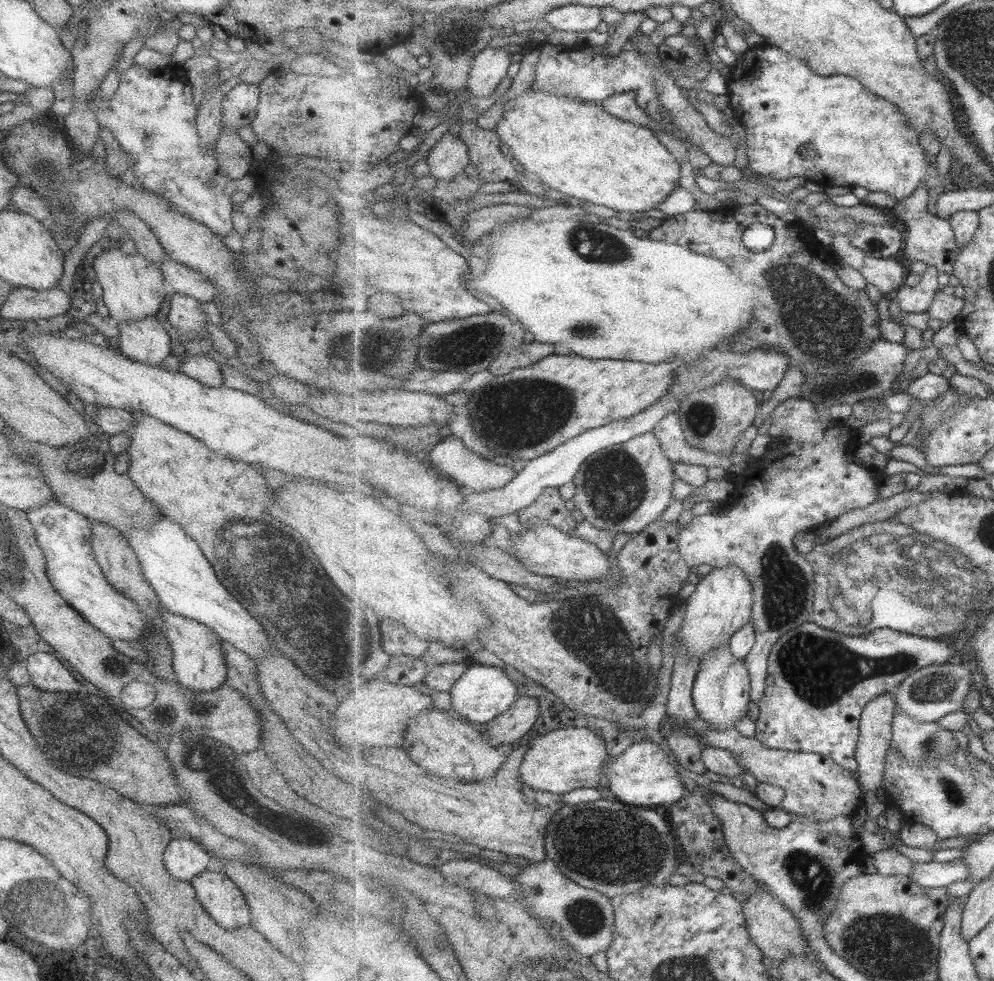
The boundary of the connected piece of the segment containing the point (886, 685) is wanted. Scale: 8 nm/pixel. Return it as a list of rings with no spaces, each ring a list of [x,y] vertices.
[[[813,621],[784,634],[771,651],[768,664],[767,694],[758,702],[753,717],[755,737],[767,748],[827,755],[854,774],[859,768],[856,750],[861,736],[861,721],[866,706],[887,691],[895,689],[922,668],[949,662],[959,651],[945,642],[891,629],[847,636]]]

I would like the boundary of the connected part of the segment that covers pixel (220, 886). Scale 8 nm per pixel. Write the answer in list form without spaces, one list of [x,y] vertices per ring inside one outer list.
[[[203,871],[191,878],[191,887],[200,906],[221,928],[247,927],[250,914],[239,888],[223,871]]]

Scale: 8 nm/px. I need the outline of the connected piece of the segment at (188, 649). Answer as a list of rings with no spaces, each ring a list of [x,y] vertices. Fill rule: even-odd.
[[[161,606],[158,610],[167,642],[172,650],[172,669],[175,681],[185,689],[198,691],[217,690],[226,679],[227,663],[220,647],[220,638],[208,626],[181,615],[169,613]]]

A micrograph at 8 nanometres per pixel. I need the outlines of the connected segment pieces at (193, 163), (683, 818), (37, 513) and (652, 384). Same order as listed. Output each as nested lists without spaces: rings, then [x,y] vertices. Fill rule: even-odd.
[[[133,64],[118,76],[118,87],[112,97],[104,99],[99,95],[99,87],[90,96],[88,109],[94,114],[97,124],[109,130],[117,140],[120,149],[127,152],[133,160],[133,174],[137,183],[147,192],[157,194],[165,199],[171,211],[178,212],[212,230],[219,236],[228,235],[233,231],[231,211],[236,206],[230,200],[230,193],[237,190],[257,192],[259,186],[255,178],[228,179],[221,174],[218,177],[218,164],[214,157],[214,148],[202,147],[196,129],[196,112],[198,107],[191,101],[192,87],[185,77],[181,65],[173,64],[163,69],[147,70]]]
[[[696,785],[694,791],[687,790],[682,800],[672,805],[670,816],[673,818],[674,830],[678,834],[677,839],[687,850],[688,860],[695,870],[705,877],[720,879],[725,884],[725,891],[739,897],[751,896],[761,888],[769,893],[770,888],[764,882],[757,880],[755,876],[749,875],[730,851],[726,844],[723,821],[718,817],[710,800],[706,797],[705,787]]]
[[[57,501],[27,510],[26,517],[32,524],[37,546],[45,557],[46,577],[55,592],[112,641],[121,639],[136,643],[140,640],[146,634],[148,618],[129,597],[112,587],[103,576],[91,550],[90,528],[93,521]]]
[[[549,355],[537,364],[515,369],[509,374],[494,377],[487,385],[470,393],[464,411],[471,419],[479,440],[496,453],[497,460],[531,461],[587,430],[633,418],[662,400],[676,382],[676,370],[682,362],[671,360],[646,363],[619,359],[590,359],[581,355]]]

